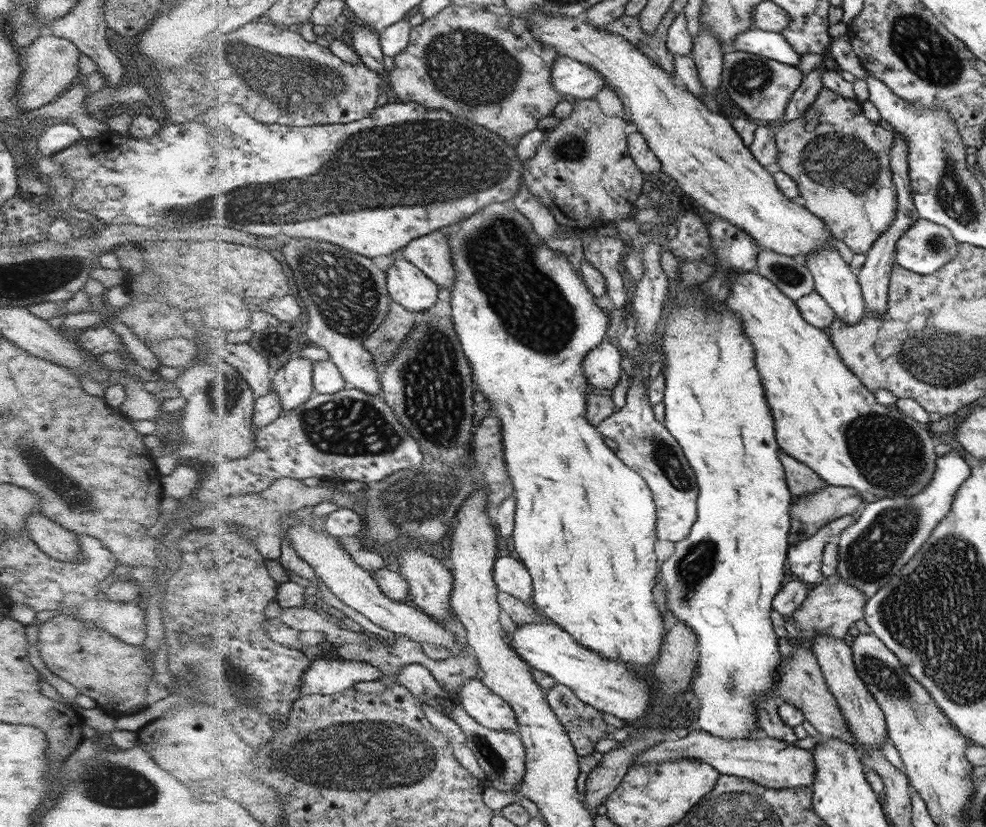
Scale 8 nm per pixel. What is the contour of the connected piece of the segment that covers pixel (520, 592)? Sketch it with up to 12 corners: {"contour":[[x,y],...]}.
{"contour":[[512,556],[498,557],[494,580],[500,592],[536,610],[531,574]]}

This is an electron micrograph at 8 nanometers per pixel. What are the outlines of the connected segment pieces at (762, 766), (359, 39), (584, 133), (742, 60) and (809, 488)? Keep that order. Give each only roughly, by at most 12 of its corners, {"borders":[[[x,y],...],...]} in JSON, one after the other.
{"borders":[[[692,727],[631,766],[679,758],[773,789],[812,786],[808,749],[765,735],[724,740]],[[356,20],[353,44],[360,58],[384,72],[381,33]],[[594,98],[525,161],[560,226],[620,221],[642,192],[626,122]],[[729,49],[721,86],[757,123],[781,123],[802,74]],[[779,452],[793,501],[827,482],[809,465]]]}

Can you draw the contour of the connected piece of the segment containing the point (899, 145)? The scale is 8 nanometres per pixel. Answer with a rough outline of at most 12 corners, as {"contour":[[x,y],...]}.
{"contour":[[895,134],[897,218],[856,273],[865,307],[887,311],[896,242],[919,219],[908,176],[908,144]]}

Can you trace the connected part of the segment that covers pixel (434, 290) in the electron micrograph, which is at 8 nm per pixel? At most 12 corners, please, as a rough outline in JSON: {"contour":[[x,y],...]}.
{"contour":[[404,258],[387,272],[394,302],[436,306],[440,286]]}

